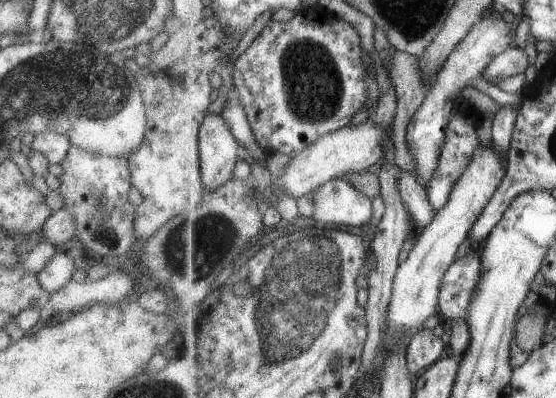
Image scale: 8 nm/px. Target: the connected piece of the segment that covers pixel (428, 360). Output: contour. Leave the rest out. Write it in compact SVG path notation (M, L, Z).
M421 329L412 339L407 348L407 365L411 374L416 378L428 367L434 366L440 355L444 353L446 345L440 337L436 337L432 330Z

